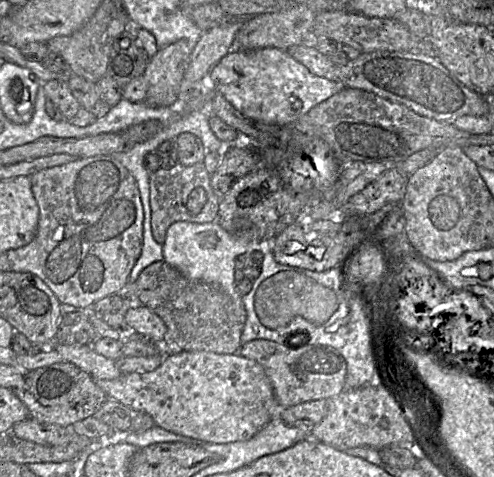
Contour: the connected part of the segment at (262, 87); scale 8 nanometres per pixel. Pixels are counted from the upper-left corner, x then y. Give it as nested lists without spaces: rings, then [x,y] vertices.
[[[277,48],[229,52],[210,71],[208,84],[252,121],[274,125],[290,125],[345,88],[340,81],[313,74],[287,50]]]

